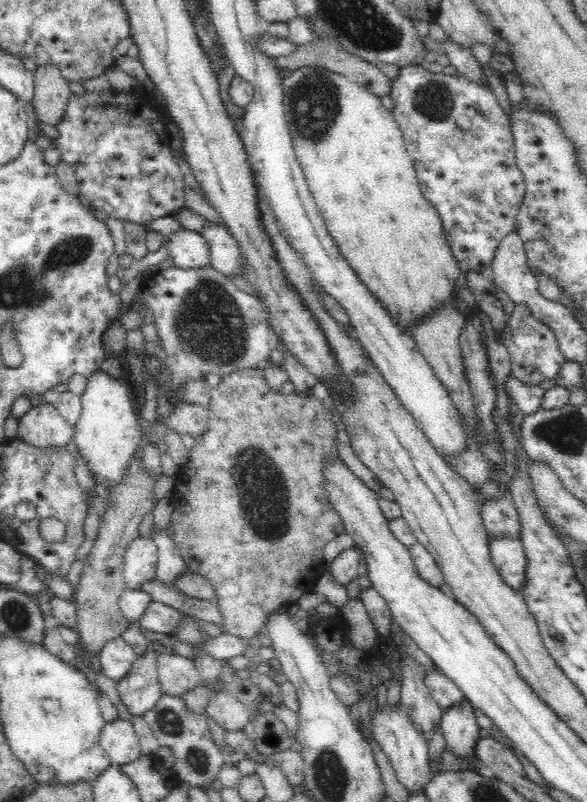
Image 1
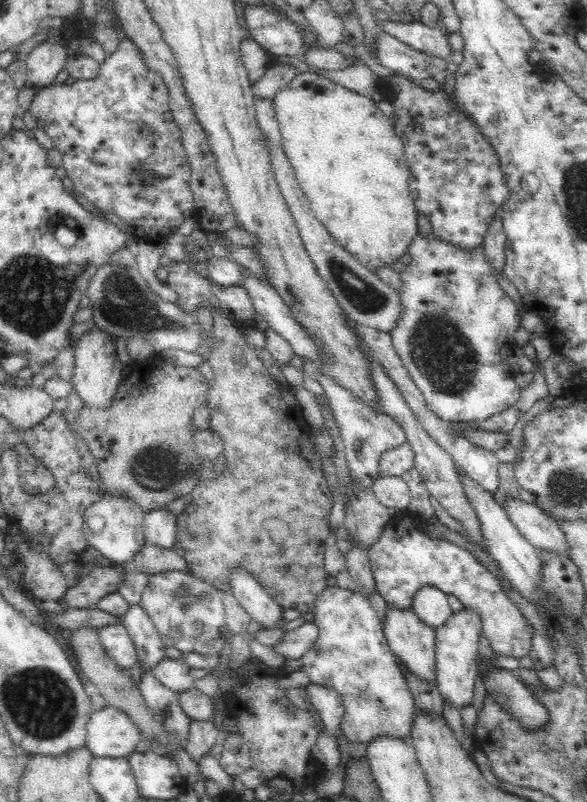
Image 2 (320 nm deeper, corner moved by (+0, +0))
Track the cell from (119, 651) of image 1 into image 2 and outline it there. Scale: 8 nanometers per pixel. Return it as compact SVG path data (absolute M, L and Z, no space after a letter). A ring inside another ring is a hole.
M121 622L108 623L101 627L98 629L98 637L104 651L116 664L129 669L139 662L136 647Z

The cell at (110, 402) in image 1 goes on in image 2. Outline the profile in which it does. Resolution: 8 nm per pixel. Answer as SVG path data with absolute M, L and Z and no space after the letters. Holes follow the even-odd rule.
M92 328L77 341L75 349L75 366L70 382L76 393L82 398L86 407L106 409L114 399L122 376L122 365L116 353L115 338L100 328Z

